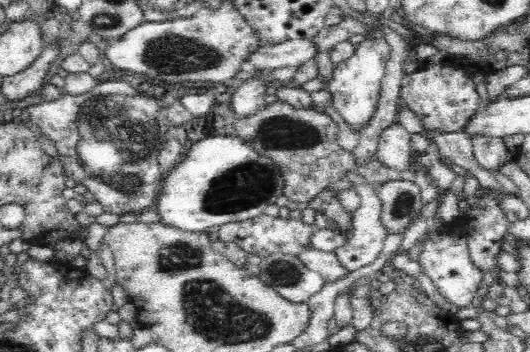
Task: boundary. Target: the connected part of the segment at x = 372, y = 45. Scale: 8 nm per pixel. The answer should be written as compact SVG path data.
M370 38L357 44L356 52L348 60L334 64L333 75L328 84L332 96L332 108L344 118L348 128L358 136L368 126L368 122L376 112L381 80L386 74L388 60L390 60L390 45Z

